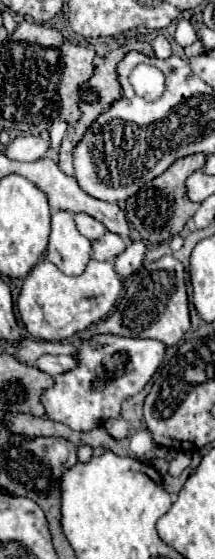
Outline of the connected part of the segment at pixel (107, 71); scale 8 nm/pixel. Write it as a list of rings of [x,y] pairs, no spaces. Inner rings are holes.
[[[135,42],[135,44],[126,44],[119,50],[113,50],[105,62],[101,62],[97,66],[97,74],[93,74],[93,78],[81,88],[81,122],[77,122],[75,126],[75,138],[73,142],[79,142],[83,138],[83,134],[87,132],[87,128],[105,112],[109,110],[109,106],[117,100],[123,98],[123,88],[117,76],[117,66],[119,62],[125,58],[127,52],[137,50],[141,54],[147,56],[155,56],[153,48],[147,42]]]

